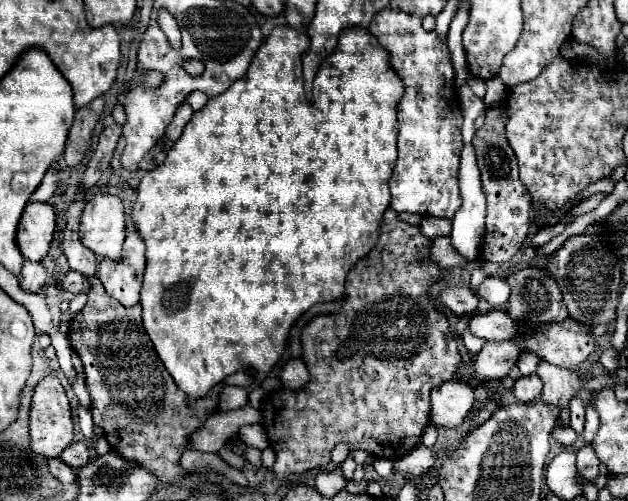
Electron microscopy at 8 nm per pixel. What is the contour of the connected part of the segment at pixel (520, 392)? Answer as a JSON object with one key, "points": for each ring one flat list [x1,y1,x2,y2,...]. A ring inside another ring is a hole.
{"points":[[538,374,522,376,514,382,514,396,518,402,534,402,538,400,540,392,542,392,542,380,538,378]]}

